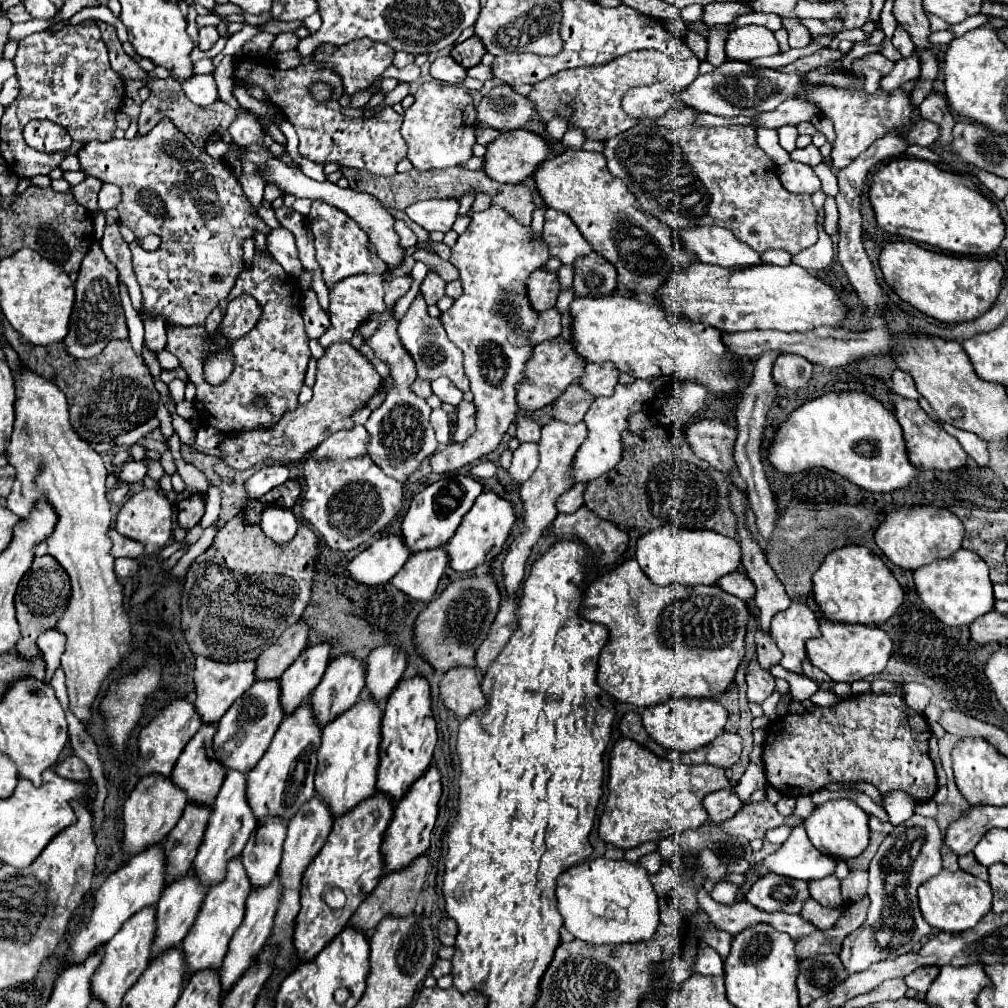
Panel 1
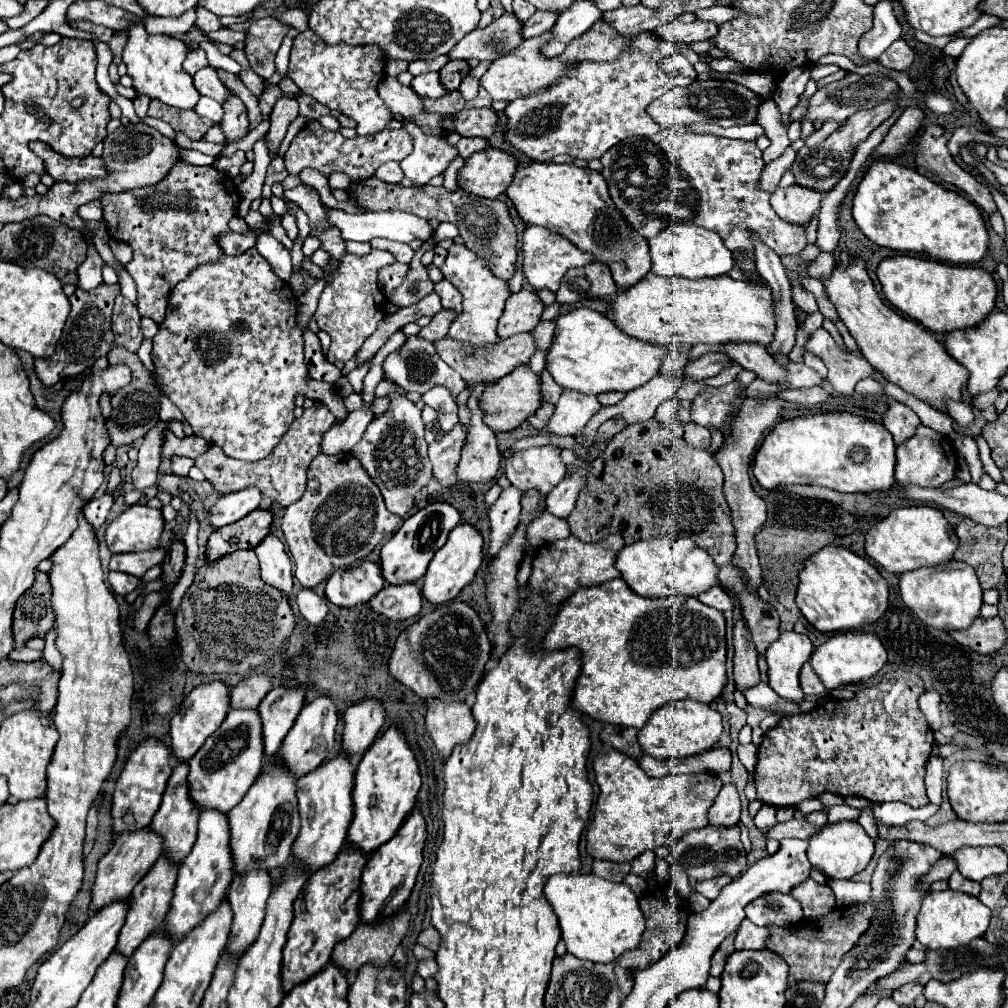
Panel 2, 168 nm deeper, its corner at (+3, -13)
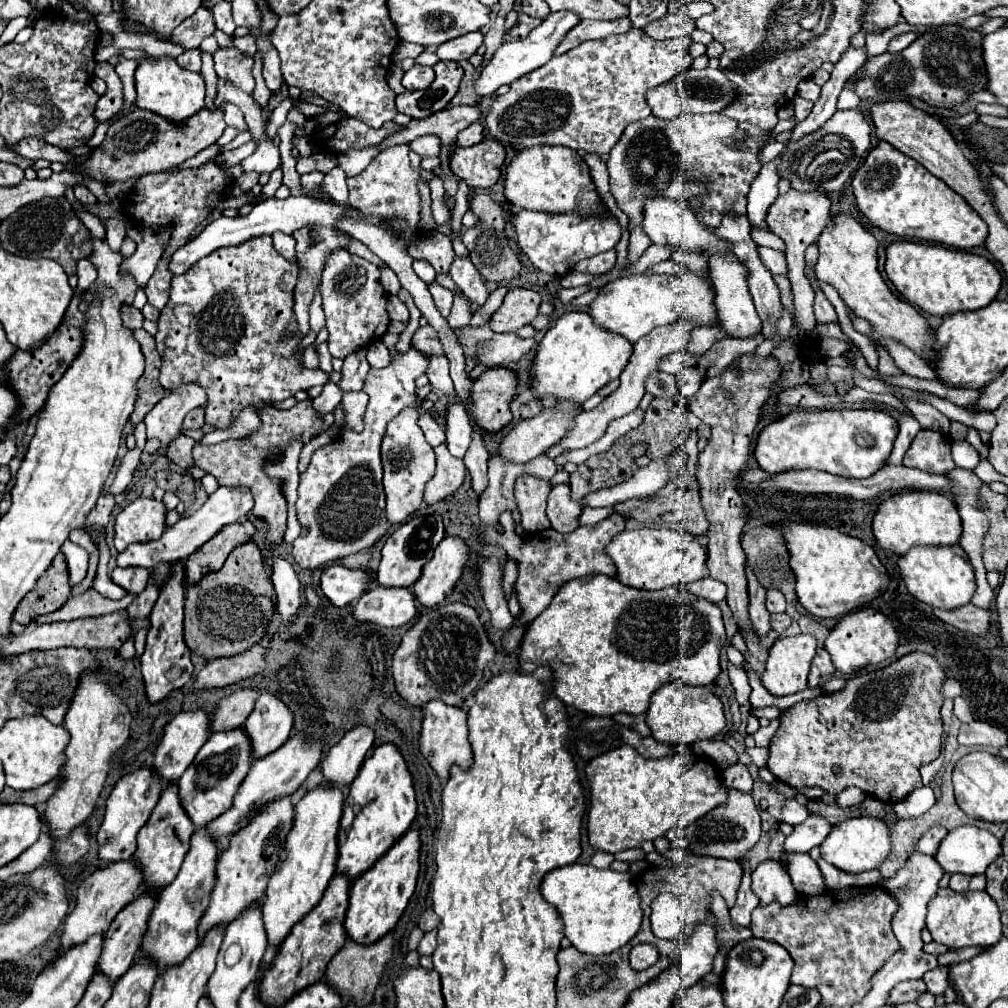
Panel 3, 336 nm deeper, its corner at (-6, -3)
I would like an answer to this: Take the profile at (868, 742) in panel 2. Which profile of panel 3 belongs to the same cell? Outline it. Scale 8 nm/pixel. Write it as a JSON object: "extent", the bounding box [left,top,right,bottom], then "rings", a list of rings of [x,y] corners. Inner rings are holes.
{"extent":[768,652,946,804],"rings":[[[910,652],[882,670],[866,676],[852,676],[846,686],[834,694],[820,694],[798,702],[780,714],[780,726],[770,742],[768,770],[780,782],[796,790],[818,786],[830,794],[840,794],[842,790],[856,786],[886,804],[896,804],[914,788],[922,786],[920,766],[936,760],[940,754],[944,682],[946,674],[936,658],[926,652]]]}

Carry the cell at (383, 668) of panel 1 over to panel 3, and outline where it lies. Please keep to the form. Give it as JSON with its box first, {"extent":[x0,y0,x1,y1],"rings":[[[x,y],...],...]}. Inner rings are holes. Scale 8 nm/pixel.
{"extent":[322,726,374,786],"rings":[[[356,726],[346,732],[346,736],[330,748],[330,752],[322,758],[322,784],[328,786],[350,786],[374,742],[374,730],[368,726]]]}

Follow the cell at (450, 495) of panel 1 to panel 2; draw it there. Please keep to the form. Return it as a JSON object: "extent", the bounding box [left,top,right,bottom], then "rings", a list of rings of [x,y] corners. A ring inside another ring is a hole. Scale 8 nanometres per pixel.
{"extent":[381,502,461,584],"rings":[[[431,502],[425,508],[417,510],[409,516],[403,526],[395,532],[395,536],[381,548],[381,568],[387,584],[403,584],[411,580],[421,580],[427,572],[429,560],[435,556],[439,548],[445,546],[447,536],[453,526],[461,522],[461,512],[449,502]]]}

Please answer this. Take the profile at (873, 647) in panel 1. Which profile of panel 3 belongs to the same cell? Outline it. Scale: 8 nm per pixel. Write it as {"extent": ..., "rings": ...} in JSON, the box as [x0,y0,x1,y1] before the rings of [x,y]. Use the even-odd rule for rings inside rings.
{"extent":[826,608,898,674],"rings":[[[862,608],[842,616],[826,638],[826,650],[832,656],[832,664],[838,672],[844,672],[844,674],[850,674],[868,664],[878,664],[886,658],[892,658],[896,648],[898,648],[898,632],[894,630],[892,622],[874,608]]]}

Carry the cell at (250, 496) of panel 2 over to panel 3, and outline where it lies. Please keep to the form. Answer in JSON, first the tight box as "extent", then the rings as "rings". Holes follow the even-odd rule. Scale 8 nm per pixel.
{"extent":[116,486,254,568],"rings":[[[220,486],[204,504],[202,508],[198,508],[192,516],[182,516],[174,526],[166,528],[162,538],[146,542],[146,544],[130,544],[124,552],[118,554],[116,564],[120,568],[128,568],[128,566],[142,566],[142,568],[152,568],[164,560],[186,560],[192,552],[196,552],[202,544],[206,544],[216,532],[220,532],[224,526],[238,522],[240,518],[248,516],[250,510],[254,506],[250,488],[246,486],[234,486],[234,488],[226,488]]]}

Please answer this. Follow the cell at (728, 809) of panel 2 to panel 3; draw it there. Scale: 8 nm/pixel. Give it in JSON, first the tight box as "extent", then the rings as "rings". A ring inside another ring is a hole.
{"extent":[722,764,752,792],"rings":[[[732,764],[722,772],[722,780],[726,782],[728,788],[736,788],[740,792],[750,792],[752,790],[752,778],[750,772],[744,764]]]}

